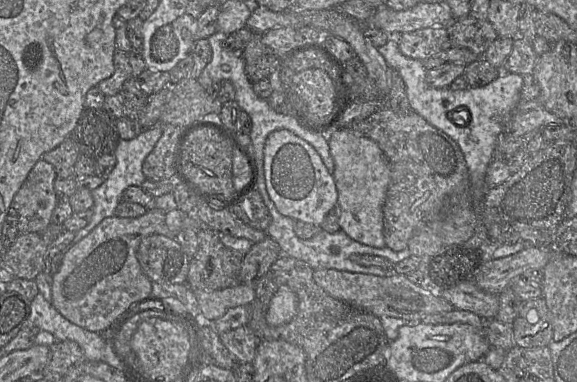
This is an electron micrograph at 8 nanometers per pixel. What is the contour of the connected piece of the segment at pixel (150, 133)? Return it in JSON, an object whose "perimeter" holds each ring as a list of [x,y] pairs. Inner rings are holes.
{"perimeter":[[[161,124],[143,129],[142,132],[131,140],[120,140],[116,150],[116,164],[104,182],[96,189],[92,190],[94,204],[92,206],[93,215],[87,226],[75,233],[72,242],[62,250],[62,255],[65,255],[75,244],[85,238],[90,232],[105,218],[115,216],[115,209],[121,202],[123,191],[129,186],[140,186],[146,180],[142,171],[142,165],[147,155],[153,150],[157,141],[162,135]]]}

